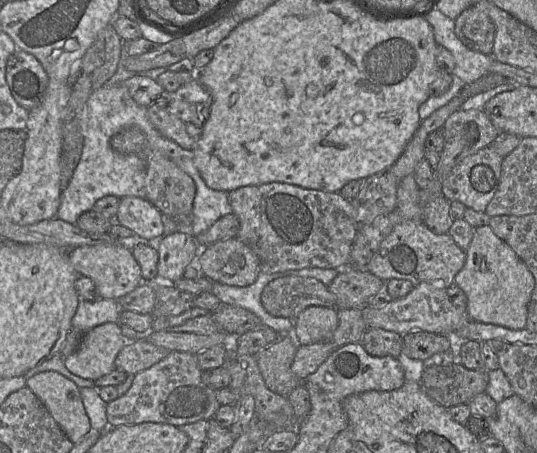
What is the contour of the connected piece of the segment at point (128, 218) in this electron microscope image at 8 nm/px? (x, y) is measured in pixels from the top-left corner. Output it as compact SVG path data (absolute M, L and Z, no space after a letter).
M123 197L115 215L115 222L132 230L137 240L156 243L163 238L162 215L162 212L145 198Z

